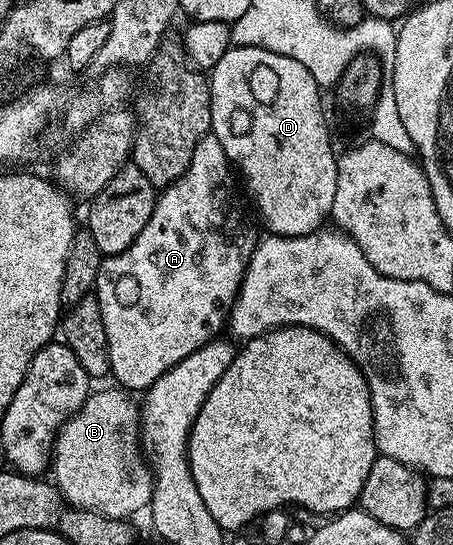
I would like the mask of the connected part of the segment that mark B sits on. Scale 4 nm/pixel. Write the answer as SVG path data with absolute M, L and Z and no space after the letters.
M111 387L112 389L100 389L93 392L84 400L84 405L75 415L68 418L56 435L56 443L52 447L52 460L50 462L50 477L60 496L64 498L67 504L77 509L88 509L92 513L100 513L103 517L115 517L117 519L132 519L139 509L147 510L152 503L152 467L144 456L144 450L140 444L140 405L132 402L127 392L119 387Z

